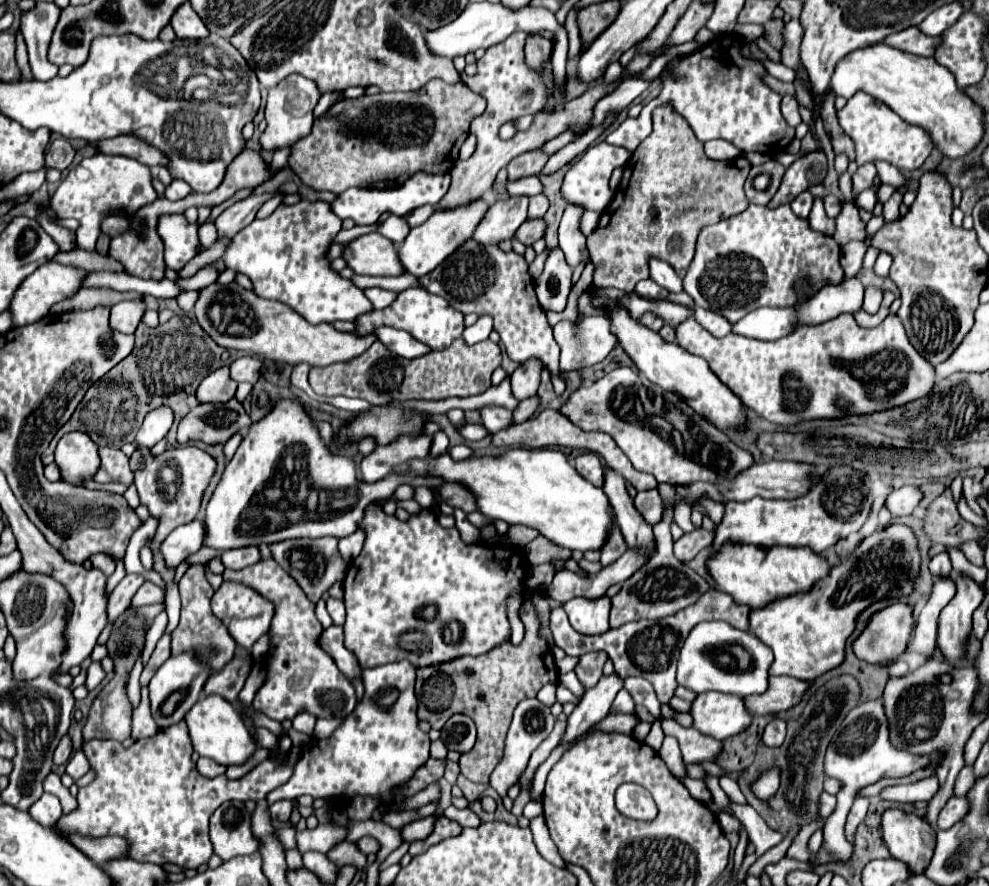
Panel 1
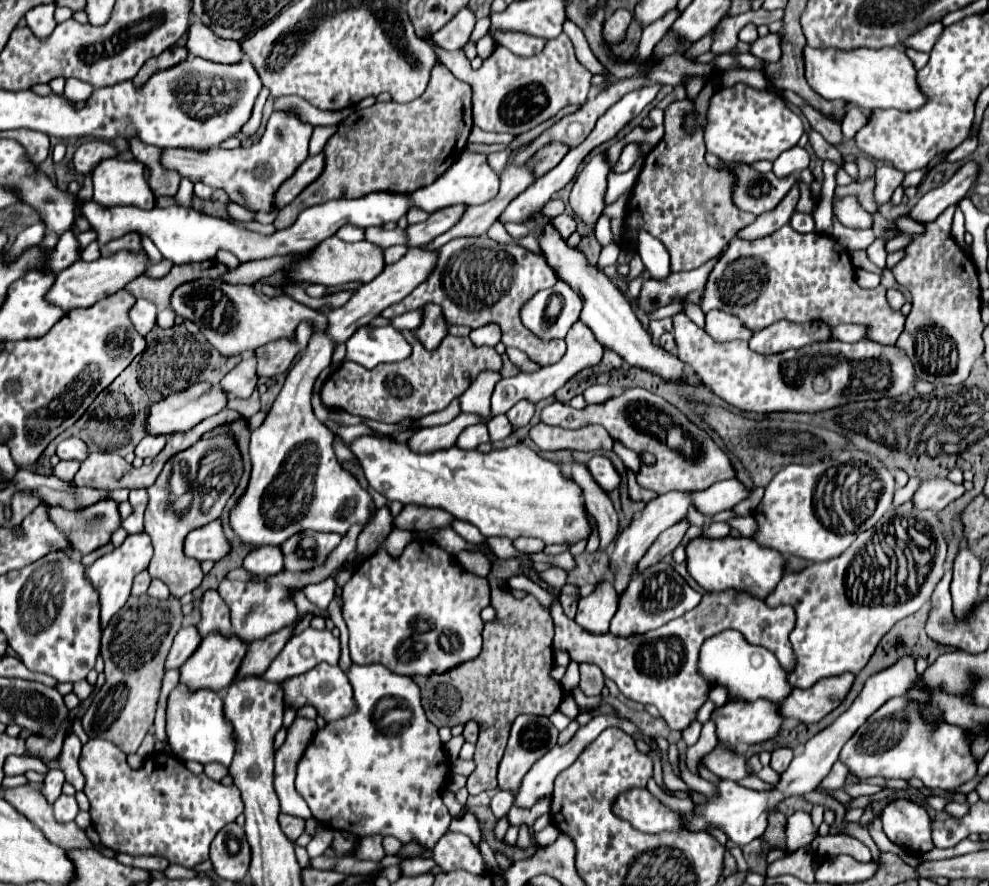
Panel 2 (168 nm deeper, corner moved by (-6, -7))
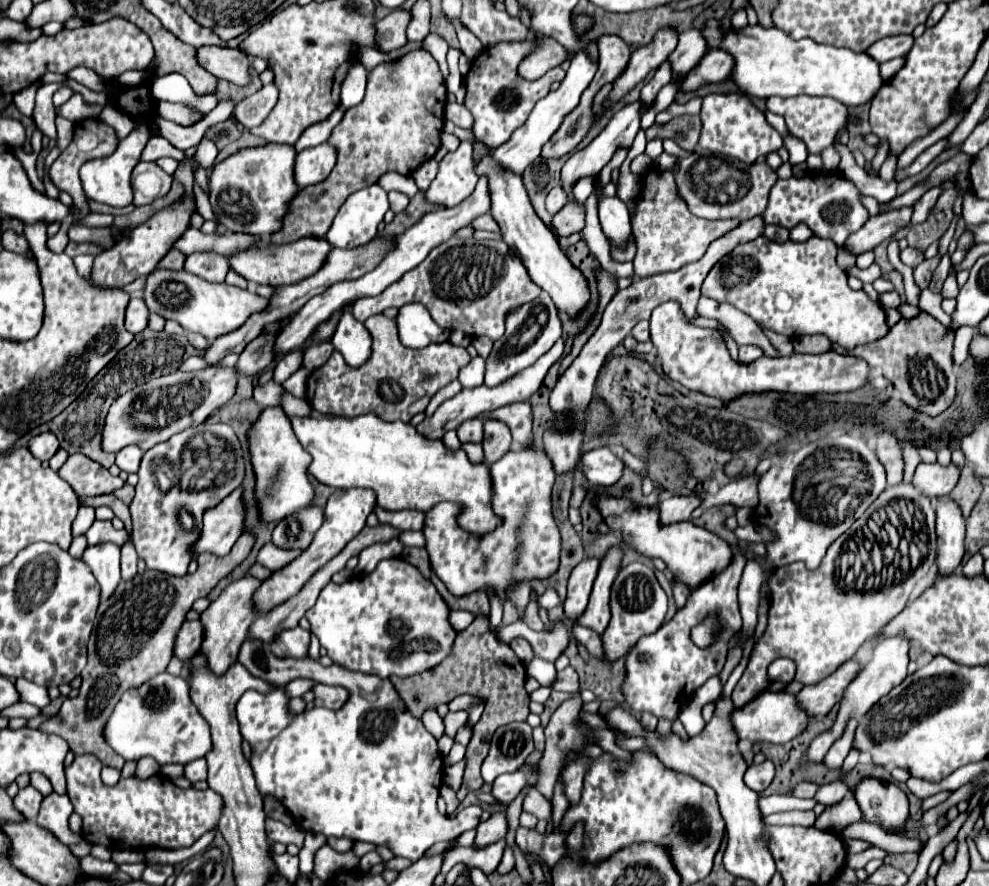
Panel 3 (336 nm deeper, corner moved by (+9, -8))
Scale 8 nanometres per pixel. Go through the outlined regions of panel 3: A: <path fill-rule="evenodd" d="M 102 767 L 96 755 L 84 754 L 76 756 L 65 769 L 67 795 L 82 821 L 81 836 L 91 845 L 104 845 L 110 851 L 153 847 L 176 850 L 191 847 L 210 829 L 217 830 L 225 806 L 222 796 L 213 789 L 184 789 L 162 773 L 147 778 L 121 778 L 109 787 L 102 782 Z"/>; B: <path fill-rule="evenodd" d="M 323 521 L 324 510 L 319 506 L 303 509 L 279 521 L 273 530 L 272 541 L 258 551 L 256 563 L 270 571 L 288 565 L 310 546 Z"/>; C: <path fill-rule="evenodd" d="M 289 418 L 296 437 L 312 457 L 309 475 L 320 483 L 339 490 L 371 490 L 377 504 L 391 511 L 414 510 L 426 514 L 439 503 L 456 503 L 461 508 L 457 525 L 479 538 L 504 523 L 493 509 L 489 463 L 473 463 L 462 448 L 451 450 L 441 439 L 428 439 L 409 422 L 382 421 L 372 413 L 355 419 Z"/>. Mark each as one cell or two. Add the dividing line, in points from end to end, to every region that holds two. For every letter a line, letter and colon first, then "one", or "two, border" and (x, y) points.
A: one
B: two, border (271, 542), (280, 548), (287, 550), (298, 549), (301, 551)
C: one

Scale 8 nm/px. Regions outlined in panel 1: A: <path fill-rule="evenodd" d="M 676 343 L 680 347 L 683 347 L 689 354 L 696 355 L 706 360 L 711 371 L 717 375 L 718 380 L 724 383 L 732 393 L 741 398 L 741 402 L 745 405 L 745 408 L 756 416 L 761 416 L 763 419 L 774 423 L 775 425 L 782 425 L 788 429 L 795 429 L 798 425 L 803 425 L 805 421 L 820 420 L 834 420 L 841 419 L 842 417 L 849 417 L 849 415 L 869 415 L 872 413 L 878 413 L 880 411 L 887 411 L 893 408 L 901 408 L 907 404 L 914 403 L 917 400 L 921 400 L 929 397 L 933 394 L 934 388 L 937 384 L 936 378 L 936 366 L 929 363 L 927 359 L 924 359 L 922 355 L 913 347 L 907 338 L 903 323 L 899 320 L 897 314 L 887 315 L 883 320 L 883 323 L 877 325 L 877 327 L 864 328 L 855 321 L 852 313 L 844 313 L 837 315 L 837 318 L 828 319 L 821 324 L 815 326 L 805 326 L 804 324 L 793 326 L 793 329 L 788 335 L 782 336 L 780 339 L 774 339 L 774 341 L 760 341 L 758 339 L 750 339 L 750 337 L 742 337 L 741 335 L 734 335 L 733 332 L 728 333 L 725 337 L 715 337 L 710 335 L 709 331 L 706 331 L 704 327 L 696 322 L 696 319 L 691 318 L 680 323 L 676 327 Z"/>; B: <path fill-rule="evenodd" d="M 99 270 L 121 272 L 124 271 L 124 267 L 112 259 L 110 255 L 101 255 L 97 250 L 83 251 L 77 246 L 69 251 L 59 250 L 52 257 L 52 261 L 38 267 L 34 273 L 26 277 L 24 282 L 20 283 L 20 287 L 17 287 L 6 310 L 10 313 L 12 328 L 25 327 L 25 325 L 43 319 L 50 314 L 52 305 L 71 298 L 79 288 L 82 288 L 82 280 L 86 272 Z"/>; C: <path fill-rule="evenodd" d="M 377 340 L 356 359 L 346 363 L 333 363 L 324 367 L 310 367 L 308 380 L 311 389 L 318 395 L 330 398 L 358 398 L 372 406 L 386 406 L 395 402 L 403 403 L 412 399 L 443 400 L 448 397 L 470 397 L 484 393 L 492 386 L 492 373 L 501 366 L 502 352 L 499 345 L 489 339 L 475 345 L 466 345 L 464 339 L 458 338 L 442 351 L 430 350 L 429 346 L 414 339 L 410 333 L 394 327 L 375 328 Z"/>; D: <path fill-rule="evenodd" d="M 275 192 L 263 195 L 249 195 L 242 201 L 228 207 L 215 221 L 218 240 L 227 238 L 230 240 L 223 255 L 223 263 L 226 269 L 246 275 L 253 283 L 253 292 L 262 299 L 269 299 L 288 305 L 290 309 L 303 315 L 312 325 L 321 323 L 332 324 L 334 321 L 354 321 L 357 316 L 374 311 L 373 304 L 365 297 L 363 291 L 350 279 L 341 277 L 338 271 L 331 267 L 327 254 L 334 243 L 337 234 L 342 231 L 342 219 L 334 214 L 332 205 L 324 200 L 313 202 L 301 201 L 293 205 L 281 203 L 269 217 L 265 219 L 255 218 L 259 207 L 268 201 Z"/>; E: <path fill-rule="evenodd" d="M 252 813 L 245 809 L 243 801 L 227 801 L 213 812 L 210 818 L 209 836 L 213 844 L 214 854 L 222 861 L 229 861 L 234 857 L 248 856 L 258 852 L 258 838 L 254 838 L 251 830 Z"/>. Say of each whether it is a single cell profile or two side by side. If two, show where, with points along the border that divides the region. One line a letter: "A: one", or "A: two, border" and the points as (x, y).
A: one
B: two, border (52, 261), (55, 260), (61, 264), (78, 267), (85, 272)
C: two, border (378, 341), (393, 353), (406, 358), (420, 356), (430, 351)
D: two, border (256, 218), (242, 228), (229, 239)
E: one

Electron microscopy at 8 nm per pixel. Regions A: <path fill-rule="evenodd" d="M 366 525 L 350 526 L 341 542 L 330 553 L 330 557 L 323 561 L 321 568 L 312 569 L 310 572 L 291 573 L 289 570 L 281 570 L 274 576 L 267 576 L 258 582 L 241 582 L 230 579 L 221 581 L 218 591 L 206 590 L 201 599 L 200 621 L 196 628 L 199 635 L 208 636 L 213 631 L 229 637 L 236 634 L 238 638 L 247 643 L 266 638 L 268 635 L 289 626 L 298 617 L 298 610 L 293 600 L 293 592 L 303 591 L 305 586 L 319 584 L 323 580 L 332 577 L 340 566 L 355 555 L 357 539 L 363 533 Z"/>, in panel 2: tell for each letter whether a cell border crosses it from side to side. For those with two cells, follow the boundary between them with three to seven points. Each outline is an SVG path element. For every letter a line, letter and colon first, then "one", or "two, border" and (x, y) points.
A: two, border (218, 591), (218, 595), (226, 603), (234, 633)

